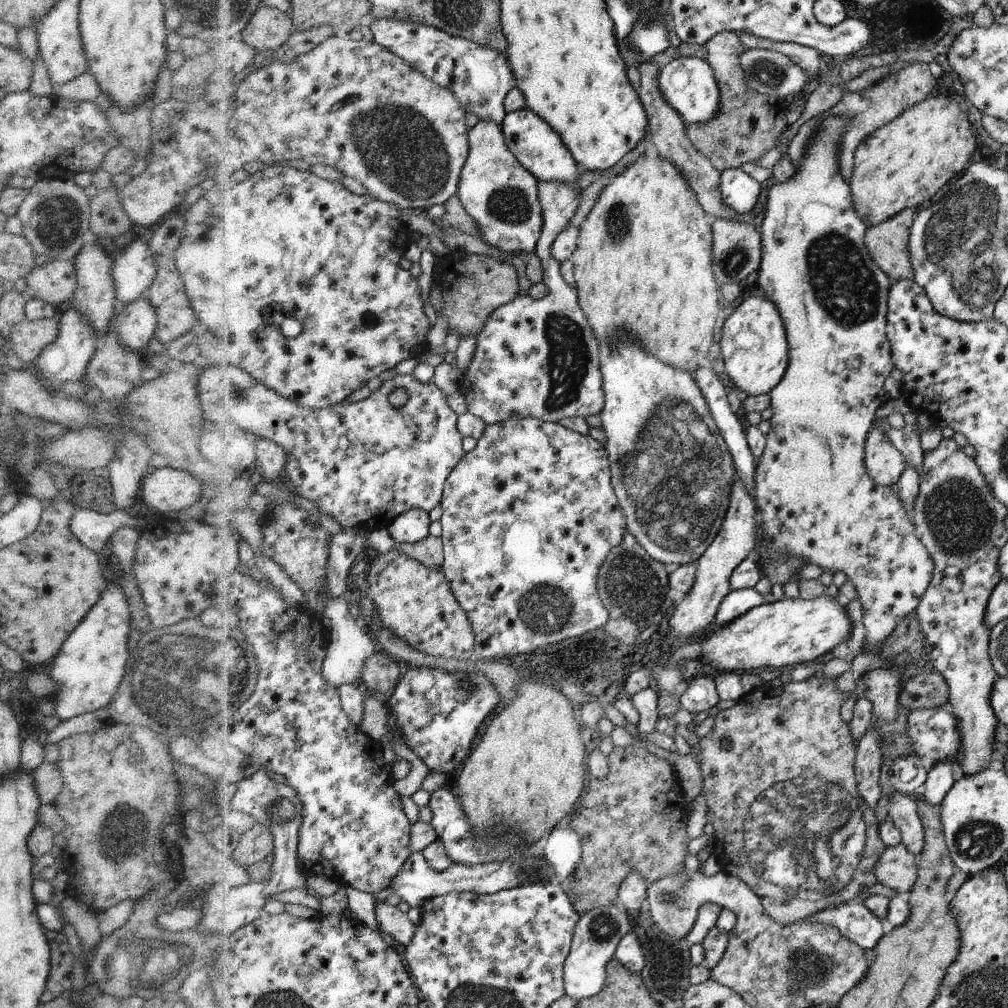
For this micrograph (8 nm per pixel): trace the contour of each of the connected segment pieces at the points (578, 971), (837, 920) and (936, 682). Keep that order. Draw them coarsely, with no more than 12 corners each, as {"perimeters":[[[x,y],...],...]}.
{"perimeters":[[[617,903],[584,912],[563,968],[565,995],[596,996],[632,931]],[[860,900],[807,920],[832,925],[865,950],[885,936]],[[923,669],[901,685],[898,702],[914,711],[949,702],[942,674]]]}

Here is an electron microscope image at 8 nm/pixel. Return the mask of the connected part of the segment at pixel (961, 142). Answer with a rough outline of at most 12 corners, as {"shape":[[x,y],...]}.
{"shape":[[942,94],[855,152],[852,205],[876,226],[970,164],[976,138]]}

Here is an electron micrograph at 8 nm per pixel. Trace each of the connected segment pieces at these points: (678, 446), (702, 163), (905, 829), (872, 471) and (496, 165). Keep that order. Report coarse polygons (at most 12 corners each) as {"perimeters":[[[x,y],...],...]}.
{"perimeters":[[[599,345],[627,532],[661,564],[722,530],[735,464],[693,376]],[[636,67],[650,148],[674,162],[716,220],[746,217],[722,202],[721,173],[662,98],[659,67]],[[893,790],[888,818],[900,830],[901,843],[912,854],[924,848],[918,804]],[[880,428],[866,443],[876,485],[898,482],[907,460]],[[479,120],[460,200],[482,241],[535,253],[539,182]]]}

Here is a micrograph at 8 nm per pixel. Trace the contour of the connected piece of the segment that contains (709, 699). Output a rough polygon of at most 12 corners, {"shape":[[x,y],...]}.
{"shape":[[691,675],[680,698],[696,715],[719,701],[713,676]]}

